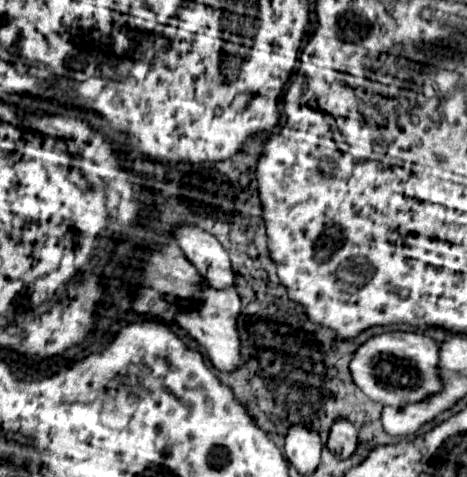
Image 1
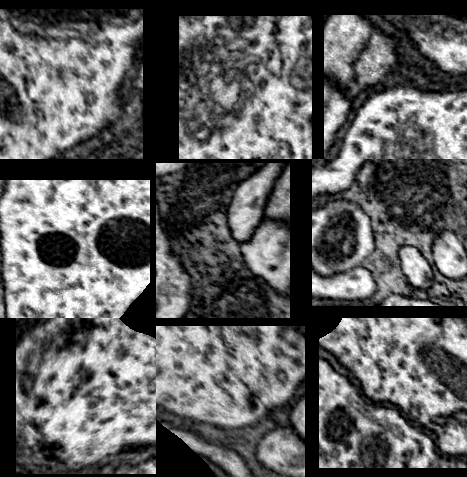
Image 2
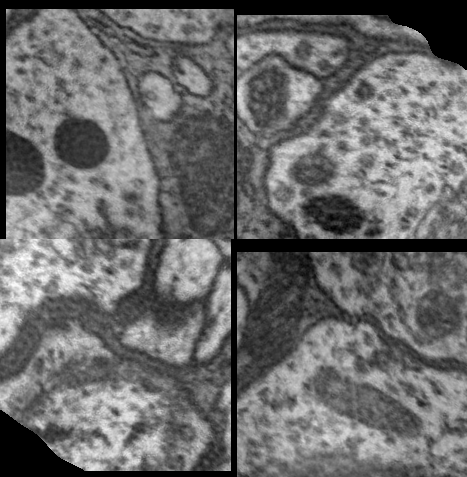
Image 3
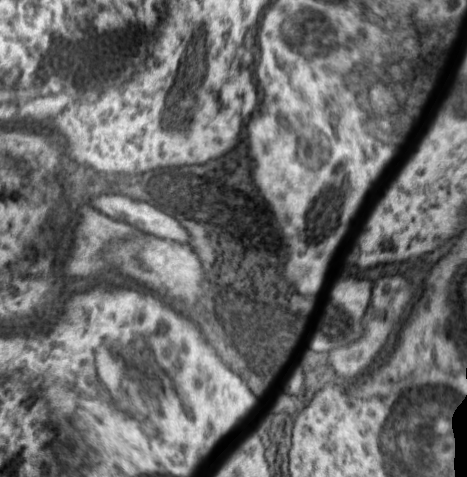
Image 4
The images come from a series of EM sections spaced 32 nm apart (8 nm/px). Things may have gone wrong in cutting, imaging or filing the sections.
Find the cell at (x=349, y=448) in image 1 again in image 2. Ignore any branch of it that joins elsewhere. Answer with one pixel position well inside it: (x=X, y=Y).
(x=414, y=266)

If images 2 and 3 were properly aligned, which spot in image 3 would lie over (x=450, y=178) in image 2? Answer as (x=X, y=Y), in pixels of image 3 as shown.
(x=175, y=171)

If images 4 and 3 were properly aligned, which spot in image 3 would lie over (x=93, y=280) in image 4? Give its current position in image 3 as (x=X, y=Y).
(x=127, y=322)

